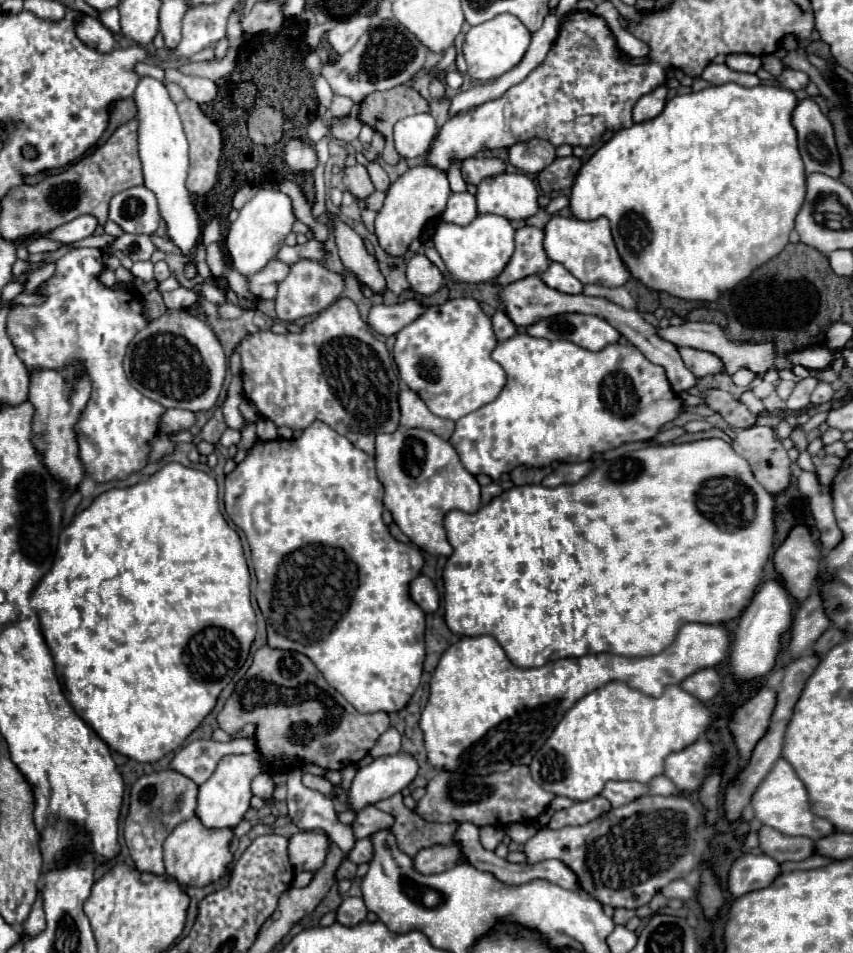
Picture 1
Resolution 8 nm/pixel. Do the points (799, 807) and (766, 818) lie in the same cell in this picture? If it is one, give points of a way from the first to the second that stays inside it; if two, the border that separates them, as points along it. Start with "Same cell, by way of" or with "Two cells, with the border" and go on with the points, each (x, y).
Same cell, by way of (776, 806)

